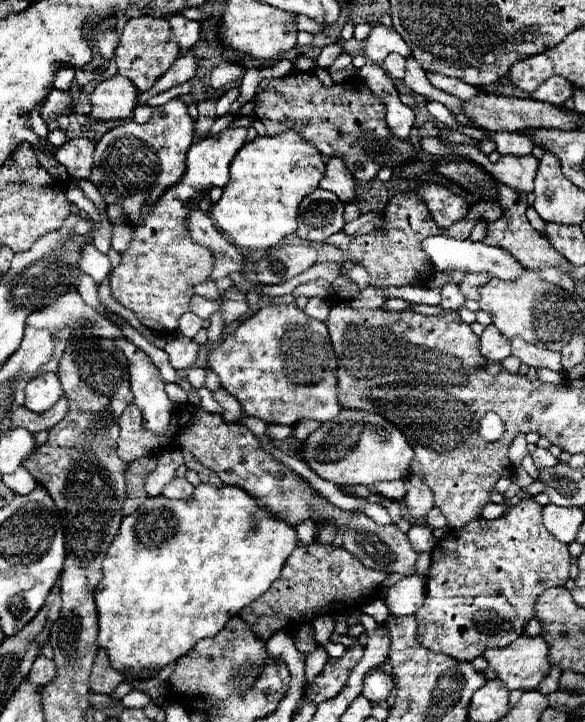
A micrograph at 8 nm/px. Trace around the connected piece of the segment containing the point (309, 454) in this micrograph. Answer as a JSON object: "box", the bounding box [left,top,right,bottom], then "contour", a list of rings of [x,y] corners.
{"box":[302,410,412,486],"contour":[[[340,410],[334,420],[322,422],[318,430],[310,434],[302,444],[302,458],[312,472],[338,486],[346,484],[376,484],[382,480],[400,480],[408,476],[408,462],[412,460],[412,448],[386,418],[362,412]]]}

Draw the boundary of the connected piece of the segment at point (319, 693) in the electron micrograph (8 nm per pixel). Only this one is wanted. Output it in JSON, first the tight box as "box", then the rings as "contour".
{"box":[306,646,364,704],"contour":[[[354,646],[354,648],[346,650],[342,658],[330,658],[328,664],[324,666],[322,674],[316,678],[310,692],[306,694],[306,702],[320,704],[324,700],[334,698],[344,688],[350,670],[360,662],[362,654],[364,654],[364,648]]]}

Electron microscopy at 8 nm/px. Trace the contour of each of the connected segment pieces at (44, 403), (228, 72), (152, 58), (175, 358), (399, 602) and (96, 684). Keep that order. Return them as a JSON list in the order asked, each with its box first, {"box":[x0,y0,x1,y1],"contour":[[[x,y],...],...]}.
[{"box":[26,372,62,412],"contour":[[[54,372],[34,378],[26,386],[26,408],[32,412],[46,412],[62,396],[62,384]]]},{"box":[210,62,244,90],"contour":[[[222,62],[218,64],[214,70],[212,70],[212,76],[210,76],[210,86],[214,90],[226,86],[226,84],[232,84],[232,82],[238,82],[244,74],[244,68],[238,66],[238,64],[232,64],[232,62]]]},{"box":[114,16,182,92],"contour":[[[140,16],[140,18],[130,18],[126,28],[122,30],[114,64],[116,72],[120,76],[126,76],[136,86],[138,92],[148,92],[154,86],[154,82],[178,60],[180,52],[182,50],[174,40],[168,20],[152,20],[150,16]]]},{"box":[166,334,198,370],"contour":[[[172,334],[166,338],[166,354],[176,370],[186,370],[194,364],[198,354],[198,344],[182,334]]]},{"box":[386,576,426,616],"contour":[[[406,576],[386,592],[386,606],[392,616],[414,616],[426,598],[426,578]]]},{"box":[90,650,124,694],"contour":[[[104,650],[98,652],[96,660],[94,660],[94,668],[92,668],[92,674],[90,674],[90,688],[94,692],[100,692],[100,694],[112,694],[114,688],[124,680],[124,676],[114,670],[108,662],[108,656]]]}]

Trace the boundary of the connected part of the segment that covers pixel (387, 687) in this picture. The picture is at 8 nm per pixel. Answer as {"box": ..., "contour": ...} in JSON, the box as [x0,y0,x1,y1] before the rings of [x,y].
{"box":[362,668,394,702],"contour":[[[374,668],[364,678],[362,694],[372,702],[384,702],[384,700],[388,700],[392,688],[394,688],[392,676],[388,676],[382,668]]]}

